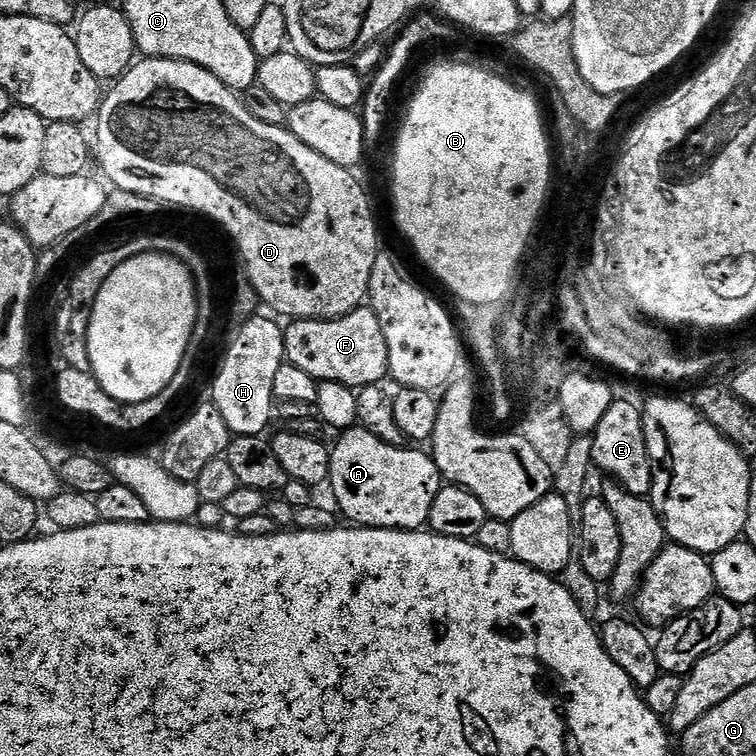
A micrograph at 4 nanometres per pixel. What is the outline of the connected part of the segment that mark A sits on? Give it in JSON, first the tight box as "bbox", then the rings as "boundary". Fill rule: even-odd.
{"bbox":[327,427,442,530],"boundary":[[[362,427],[347,429],[344,436],[335,441],[331,449],[332,461],[328,471],[327,483],[332,484],[332,496],[336,499],[335,507],[349,516],[351,523],[366,528],[399,528],[401,530],[420,530],[428,523],[430,506],[434,506],[434,498],[440,493],[442,477],[438,466],[427,451],[419,452],[419,447],[390,446],[382,442],[382,438],[374,438]]]}

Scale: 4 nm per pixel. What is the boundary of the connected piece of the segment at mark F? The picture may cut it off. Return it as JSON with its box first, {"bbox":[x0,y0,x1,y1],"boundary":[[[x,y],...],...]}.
{"bbox":[284,307,388,390],"boundary":[[[358,307],[350,314],[333,320],[292,320],[289,325],[284,328],[284,355],[287,363],[298,366],[298,370],[306,370],[310,378],[318,382],[338,382],[359,390],[368,384],[380,384],[388,376],[386,340],[382,338],[382,328],[378,326],[378,318],[371,307]]]}

